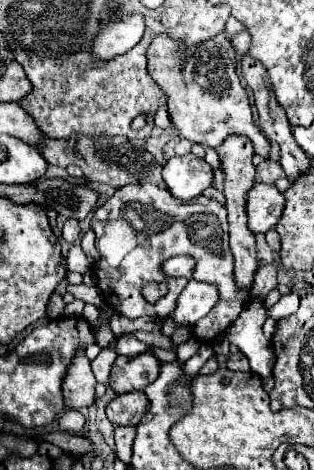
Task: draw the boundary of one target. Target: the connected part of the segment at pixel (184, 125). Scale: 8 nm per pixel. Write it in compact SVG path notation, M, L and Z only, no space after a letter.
M166 33L154 37L148 47L148 73L166 95L170 121L180 137L218 149L228 135L246 135L252 141L256 155L268 157L270 145L252 121L252 109L236 73L236 53L228 35L218 33L210 41L198 45L198 49L190 49L190 53L182 53L180 47L182 43Z

